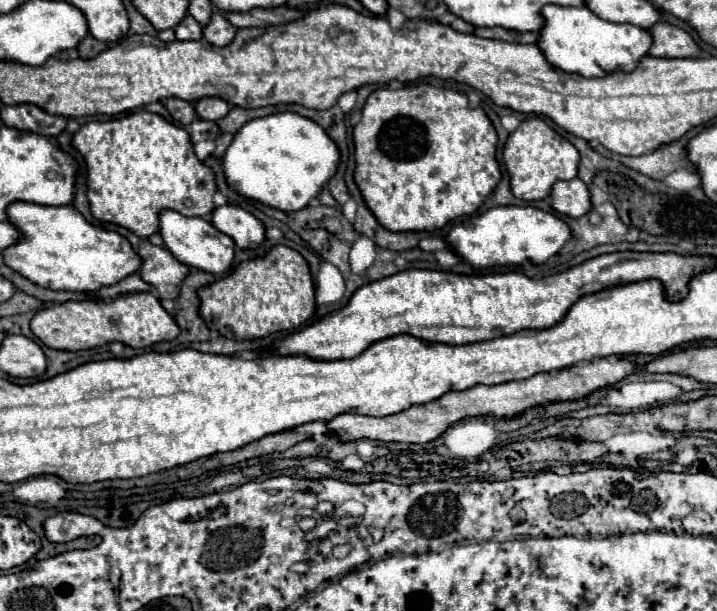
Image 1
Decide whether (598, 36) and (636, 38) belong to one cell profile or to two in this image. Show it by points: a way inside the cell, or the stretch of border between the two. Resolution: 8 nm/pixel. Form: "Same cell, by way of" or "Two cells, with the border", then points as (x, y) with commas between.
Same cell, by way of (631, 41)

